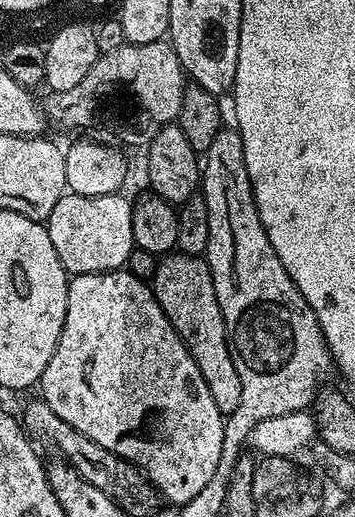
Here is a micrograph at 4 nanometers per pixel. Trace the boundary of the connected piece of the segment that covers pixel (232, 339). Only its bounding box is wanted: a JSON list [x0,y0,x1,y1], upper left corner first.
[199,129,335,475]

